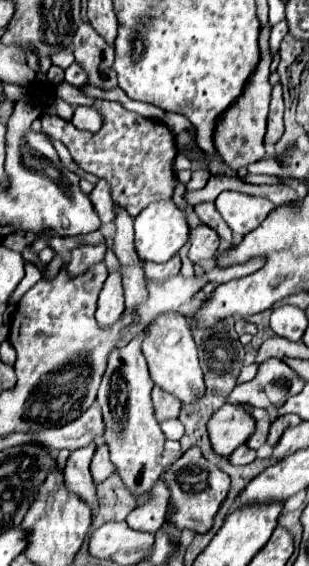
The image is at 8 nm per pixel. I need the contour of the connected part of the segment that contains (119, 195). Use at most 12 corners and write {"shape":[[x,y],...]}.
{"shape":[[65,81],[55,94],[102,114],[98,134],[42,114],[82,170],[104,178],[134,218],[172,198],[166,124]]}

